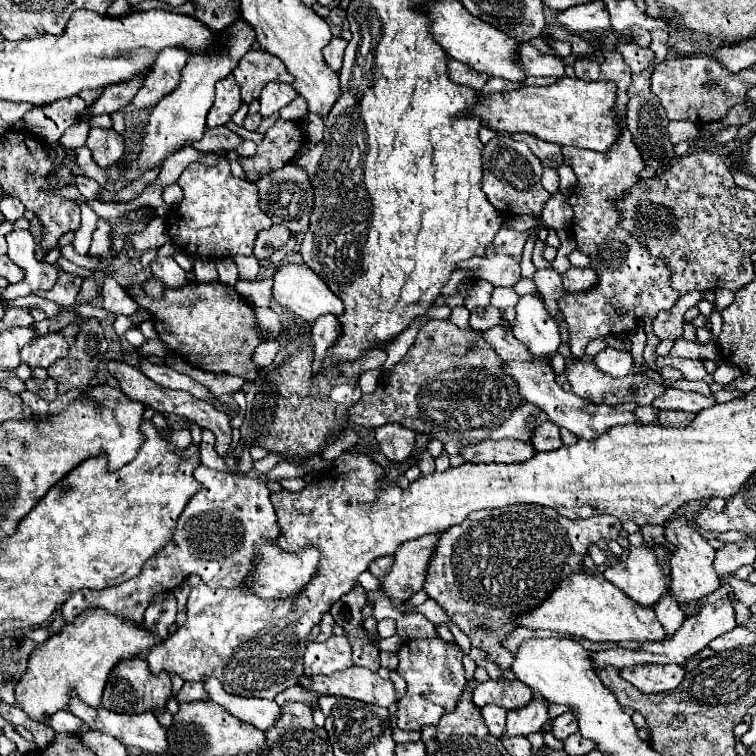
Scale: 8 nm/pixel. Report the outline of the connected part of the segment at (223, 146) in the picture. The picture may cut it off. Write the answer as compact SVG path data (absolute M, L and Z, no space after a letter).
M219 126L219 128L205 128L205 136L193 146L203 152L221 154L221 152L231 152L241 144L243 144L243 138L239 134L227 130L225 126Z

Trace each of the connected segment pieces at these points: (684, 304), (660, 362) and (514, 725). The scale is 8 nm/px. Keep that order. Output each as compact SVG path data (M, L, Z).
M691 292L687 296L681 296L675 306L671 310L665 310L665 312L659 312L655 318L653 318L653 330L655 334L665 340L665 338L681 338L683 334L683 314L695 306L697 300L701 300L703 296L699 292Z
M659 356L655 358L655 364L659 368L663 366L673 366L683 372L685 380L703 380L707 376L707 370L703 368L701 360L683 360L683 358L669 358L669 356Z
M533 700L521 710L507 712L506 728L502 737L527 736L533 732L539 732L547 720L549 720L549 714L545 704L539 700Z

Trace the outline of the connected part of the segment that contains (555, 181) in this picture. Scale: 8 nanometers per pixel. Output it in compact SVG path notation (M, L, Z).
M547 166L545 172L543 172L543 186L549 194L555 194L559 190L559 174L557 174L557 168L551 168Z

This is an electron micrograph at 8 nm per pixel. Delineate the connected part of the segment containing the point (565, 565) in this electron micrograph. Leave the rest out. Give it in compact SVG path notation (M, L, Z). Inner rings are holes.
M515 504L507 508L495 508L491 512L471 512L471 516L441 534L439 544L435 546L435 556L431 558L431 568L427 570L425 578L425 592L429 598L437 600L437 604L447 612L451 620L457 622L457 626L469 636L471 646L477 646L487 652L487 660L493 660L501 670L511 670L511 664L515 660L515 654L509 652L501 642L519 626L515 622L517 616L531 612L539 604L545 602L545 598L551 596L551 592L571 574L583 572L583 560L587 554L589 544L595 544L605 538L617 538L621 532L621 522L615 520L615 516L599 514L587 520L567 520L565 516L557 514L551 508L533 506L533 504ZM501 578L509 580L509 588L517 588L521 592L501 592ZM479 624L487 624L489 632L479 630Z

